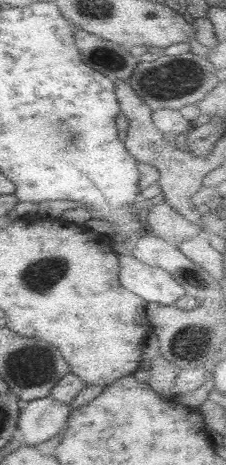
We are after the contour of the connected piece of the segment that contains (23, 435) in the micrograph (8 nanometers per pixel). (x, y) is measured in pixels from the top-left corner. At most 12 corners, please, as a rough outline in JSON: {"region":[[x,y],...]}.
{"region":[[53,398],[22,403],[17,438],[34,447],[60,433],[70,404]]}

